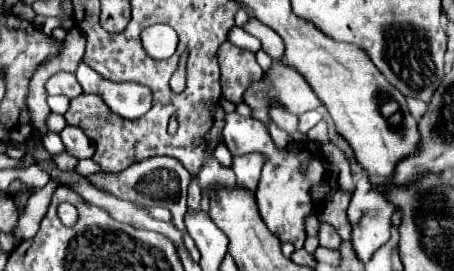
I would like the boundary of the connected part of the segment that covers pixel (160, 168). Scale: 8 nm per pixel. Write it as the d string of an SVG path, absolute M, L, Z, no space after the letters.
M153 156L147 160L141 160L133 166L129 166L123 172L103 172L103 174L89 174L87 176L89 182L93 182L99 190L105 190L121 200L129 200L129 202L139 202L145 206L163 206L171 212L173 216L173 226L179 232L185 232L185 224L183 224L183 214L187 210L187 186L191 180L191 174L185 170L185 166L169 156Z

